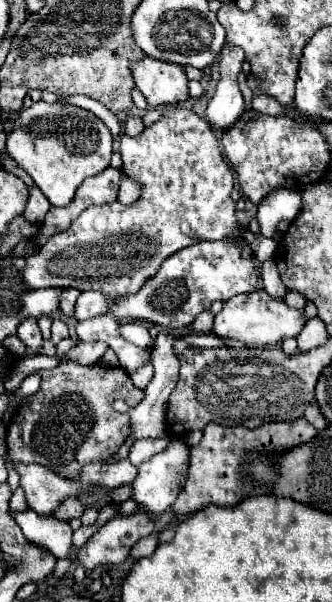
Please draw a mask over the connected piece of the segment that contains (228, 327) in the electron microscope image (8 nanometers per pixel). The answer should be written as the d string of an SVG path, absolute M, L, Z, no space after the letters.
M254 290L248 294L238 294L224 304L222 312L216 314L214 318L212 334L220 338L230 338L230 340L242 340L246 346L264 348L264 346L280 344L282 338L296 336L302 330L306 320L308 318L302 310L288 308L282 298L272 298L264 290Z

